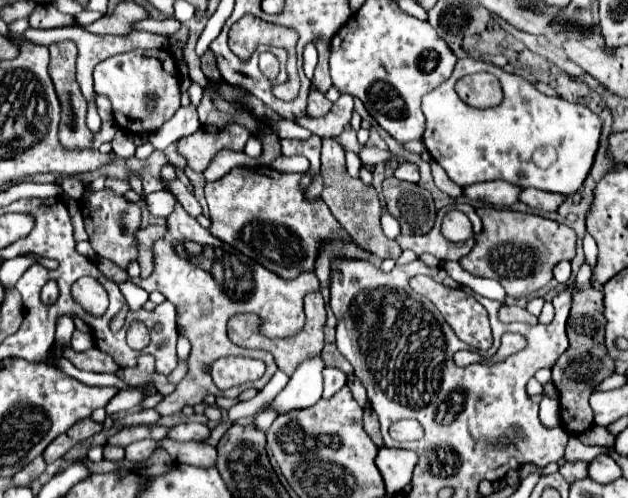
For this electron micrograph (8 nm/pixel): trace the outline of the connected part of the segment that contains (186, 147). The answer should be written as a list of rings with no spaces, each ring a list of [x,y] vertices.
[[[235,123],[219,129],[199,127],[199,131],[195,131],[193,135],[181,137],[177,141],[177,153],[185,157],[187,166],[202,173],[221,149],[243,151],[249,137],[249,131],[245,131],[245,127],[237,127]]]

